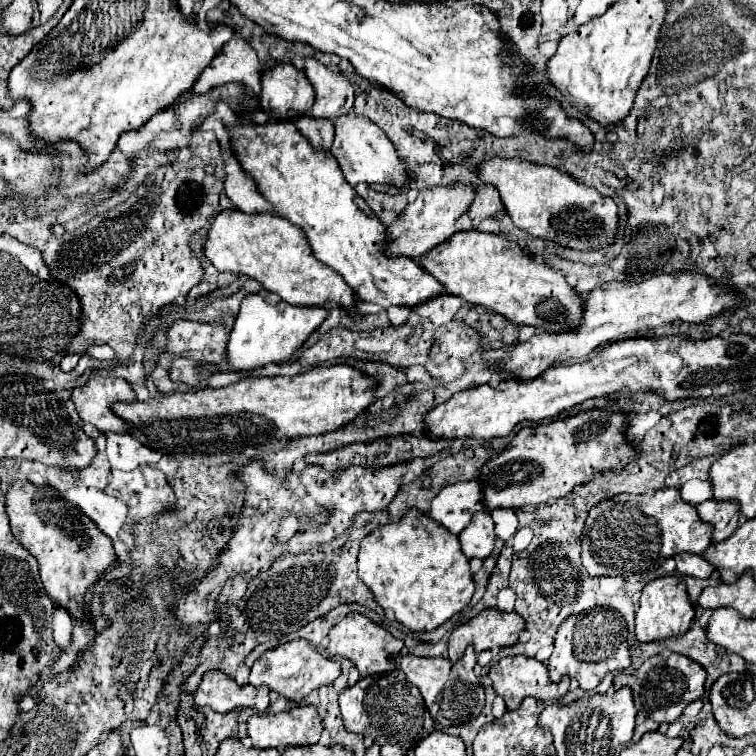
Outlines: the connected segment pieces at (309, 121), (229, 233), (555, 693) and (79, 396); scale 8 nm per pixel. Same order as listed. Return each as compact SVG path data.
M305 114L295 120L295 126L313 144L315 150L323 150L323 152L331 150L333 136L335 136L331 120L317 120L317 118Z
M223 210L213 218L203 250L219 272L249 276L289 304L323 306L325 302L339 302L339 306L351 316L361 316L361 312L353 308L353 290L337 272L329 270L329 266L321 264L313 256L303 232L281 216L267 212L245 214L241 210Z
M507 656L507 658L499 660L499 662L495 662L491 666L491 670L489 670L489 678L493 682L495 694L499 694L505 700L509 710L519 708L519 704L527 696L533 696L533 698L543 700L543 702L557 702L569 690L569 676L561 678L561 682L555 684L555 682L549 680L545 664L541 664L537 658L529 658L529 656Z
M97 376L87 380L81 386L75 386L71 392L77 414L83 422L93 424L101 432L129 432L129 424L123 424L111 412L113 402L133 402L135 392L131 384L115 376Z

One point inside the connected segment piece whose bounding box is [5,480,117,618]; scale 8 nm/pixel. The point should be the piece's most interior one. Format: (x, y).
(72, 552)

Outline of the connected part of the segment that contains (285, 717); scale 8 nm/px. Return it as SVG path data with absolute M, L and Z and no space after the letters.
M295 706L279 714L253 714L247 720L247 730L249 730L249 738L253 740L255 748L283 750L287 746L309 746L309 744L319 742L323 724L321 724L321 716L315 706Z

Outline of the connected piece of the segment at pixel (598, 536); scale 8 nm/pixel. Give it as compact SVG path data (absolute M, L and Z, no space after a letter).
M661 488L657 492L653 492L651 496L633 496L633 494L621 494L615 496L613 500L605 500L597 506L591 508L587 522L585 522L585 536L581 540L581 560L583 566L587 568L587 572L591 576L623 576L623 578L631 578L631 576L641 576L645 578L647 574L655 572L655 568L651 568L653 562L657 562L659 566L663 564L665 558L675 556L677 562L677 572L683 576L695 576L695 578L709 578L715 570L713 564L709 564L703 556L693 556L693 554L701 554L709 548L713 538L713 526L709 522L703 522L695 510L695 506L687 504L681 494L679 488Z

